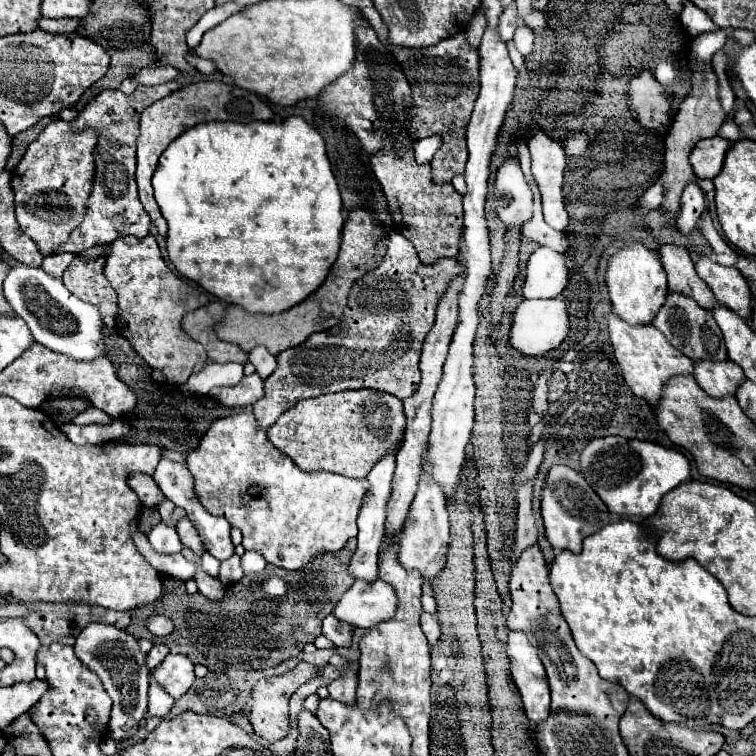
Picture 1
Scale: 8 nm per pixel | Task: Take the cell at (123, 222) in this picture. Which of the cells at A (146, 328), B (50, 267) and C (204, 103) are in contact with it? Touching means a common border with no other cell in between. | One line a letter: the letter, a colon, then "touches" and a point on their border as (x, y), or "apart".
A: touches (130, 235)
B: touches (65, 251)
C: touches (135, 155)

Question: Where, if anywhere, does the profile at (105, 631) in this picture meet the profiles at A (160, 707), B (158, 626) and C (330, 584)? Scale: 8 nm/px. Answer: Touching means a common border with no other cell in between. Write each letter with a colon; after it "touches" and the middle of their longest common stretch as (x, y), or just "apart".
A: touches (147, 695)
B: apart
C: touches (131, 635)

